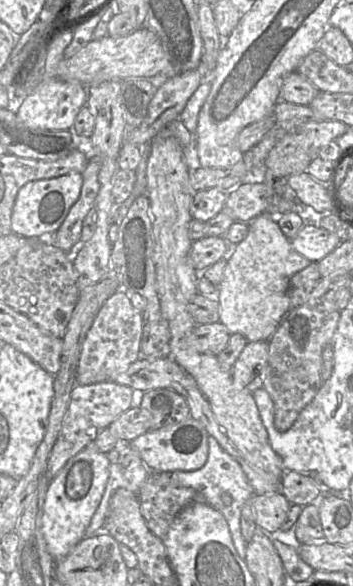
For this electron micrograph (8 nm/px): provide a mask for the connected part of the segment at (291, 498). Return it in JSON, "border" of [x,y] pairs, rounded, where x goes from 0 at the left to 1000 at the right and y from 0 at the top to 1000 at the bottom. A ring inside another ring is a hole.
{"border":[[[805,804],[793,817],[793,838],[824,860],[850,863],[901,857],[912,845],[912,833],[873,811],[836,804]]]}

